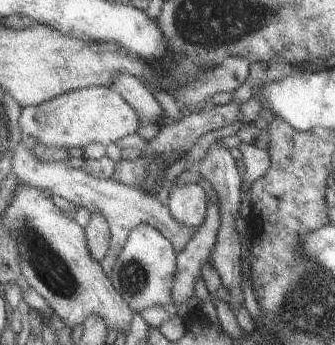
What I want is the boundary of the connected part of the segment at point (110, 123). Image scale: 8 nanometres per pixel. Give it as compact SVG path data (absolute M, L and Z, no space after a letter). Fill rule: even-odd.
M91 86L71 91L68 94L57 95L39 105L23 108L19 116L19 129L23 135L32 137L45 147L57 149L83 149L90 143L108 145L139 129L141 119L137 111L123 99L113 88Z

